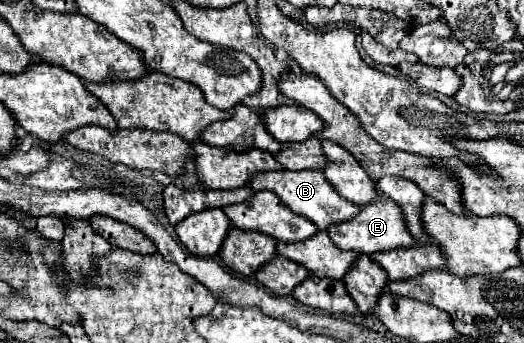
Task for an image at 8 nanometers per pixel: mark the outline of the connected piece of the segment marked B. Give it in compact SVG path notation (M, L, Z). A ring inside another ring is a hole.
M266 171L266 173L256 173L250 181L248 187L252 187L252 191L272 191L276 193L282 203L286 203L288 209L292 209L296 215L304 215L306 219L310 219L318 229L328 229L328 225L332 223L340 223L340 221L348 221L352 219L360 207L354 203L348 203L346 199L342 199L332 185L324 179L322 171Z

